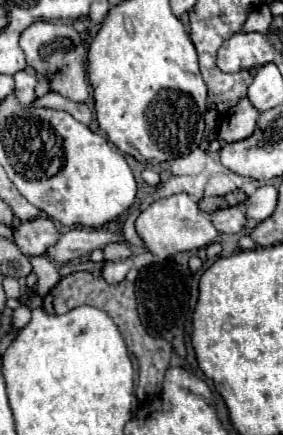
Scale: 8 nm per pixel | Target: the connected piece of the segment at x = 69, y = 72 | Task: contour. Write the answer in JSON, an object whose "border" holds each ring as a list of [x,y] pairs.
{"border":[[[46,21],[34,23],[22,33],[20,47],[26,55],[28,67],[36,71],[38,97],[44,97],[50,91],[60,93],[70,101],[86,101],[90,97],[90,85],[88,85],[88,73],[86,73],[88,51],[86,51],[86,45],[82,43],[80,33],[72,25],[46,23]]]}

